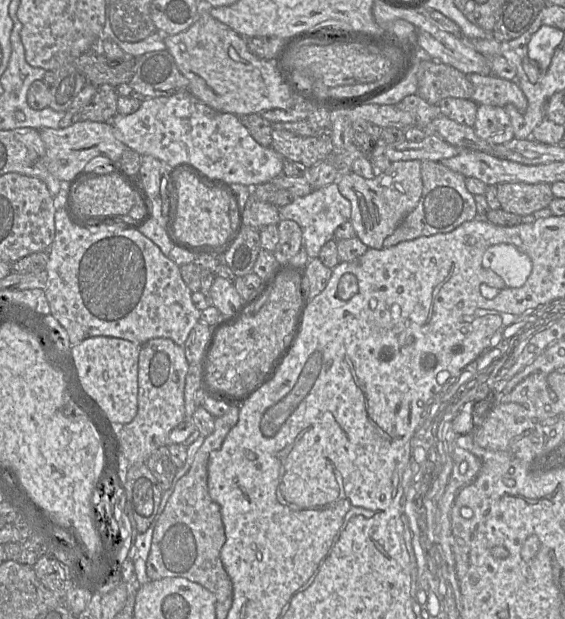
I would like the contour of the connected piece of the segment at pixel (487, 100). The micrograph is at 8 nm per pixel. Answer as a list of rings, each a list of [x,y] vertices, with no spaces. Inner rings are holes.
[[[466,74],[473,86],[472,100],[478,105],[504,107],[514,105],[520,112],[525,112],[528,101],[516,81],[497,77],[495,75]]]

